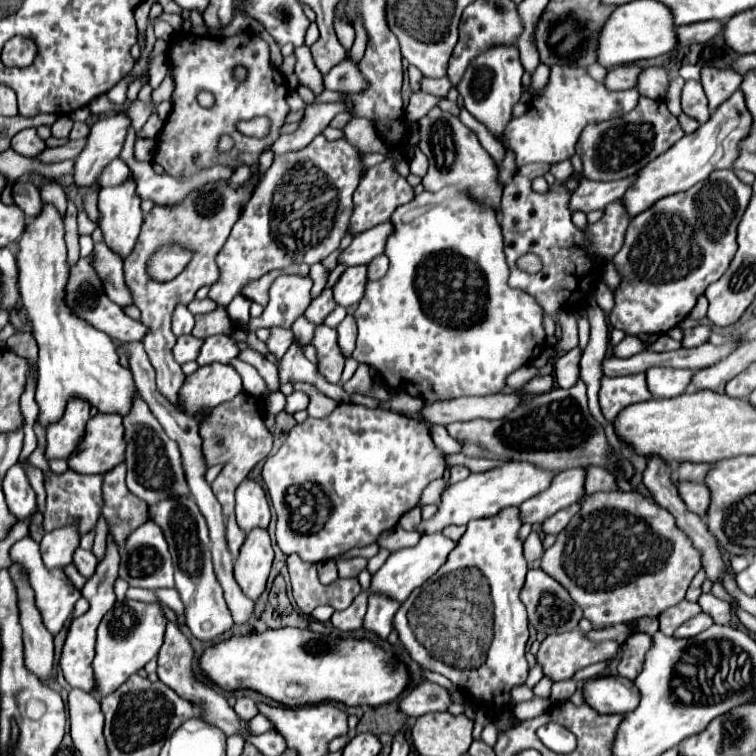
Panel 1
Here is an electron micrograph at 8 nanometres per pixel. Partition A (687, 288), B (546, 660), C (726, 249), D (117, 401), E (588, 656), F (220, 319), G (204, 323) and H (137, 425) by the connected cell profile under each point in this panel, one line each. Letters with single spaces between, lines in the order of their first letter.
A C
B E
D
F G
H

